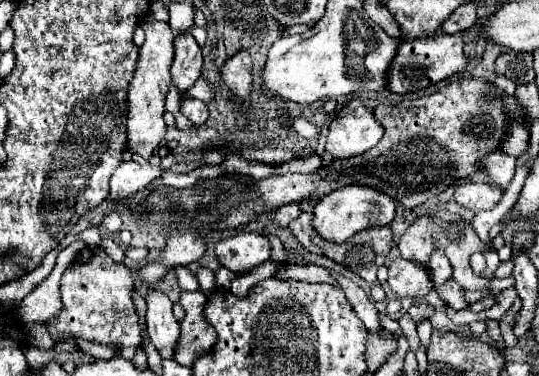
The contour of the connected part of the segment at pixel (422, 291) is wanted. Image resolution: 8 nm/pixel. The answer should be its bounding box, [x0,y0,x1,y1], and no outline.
[387,256,433,298]

